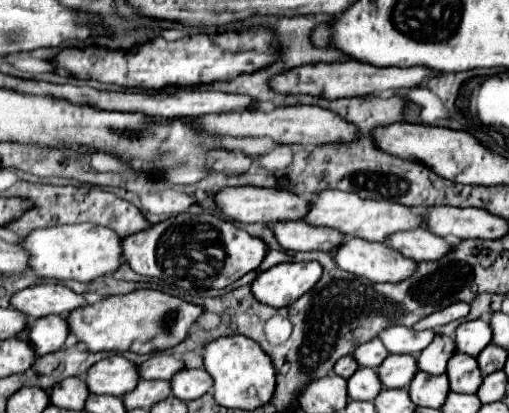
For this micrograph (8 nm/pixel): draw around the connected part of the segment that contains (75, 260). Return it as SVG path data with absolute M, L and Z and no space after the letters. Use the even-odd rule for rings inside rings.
M91 223L61 225L51 229L35 229L29 237L21 239L23 249L31 253L31 267L39 277L51 279L75 279L75 281L95 281L105 275L113 275L123 263L123 239L109 227L99 227Z

